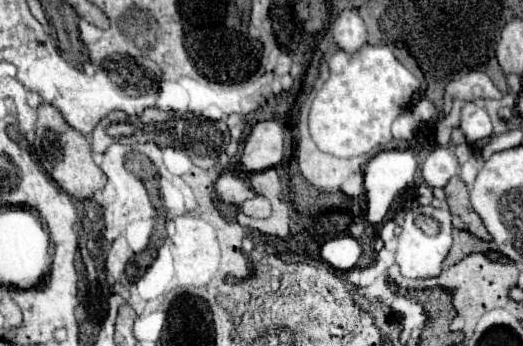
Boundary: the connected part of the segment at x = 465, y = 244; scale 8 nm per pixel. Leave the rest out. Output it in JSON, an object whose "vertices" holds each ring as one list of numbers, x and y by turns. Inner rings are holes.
{"vertices":[[454,230,454,244,450,248,450,254,446,256,444,260,444,266,452,266,454,262,460,262,462,258,466,258,468,254,474,254,474,252,488,252,490,250,490,244,476,238,474,234,466,232,466,230]]}

